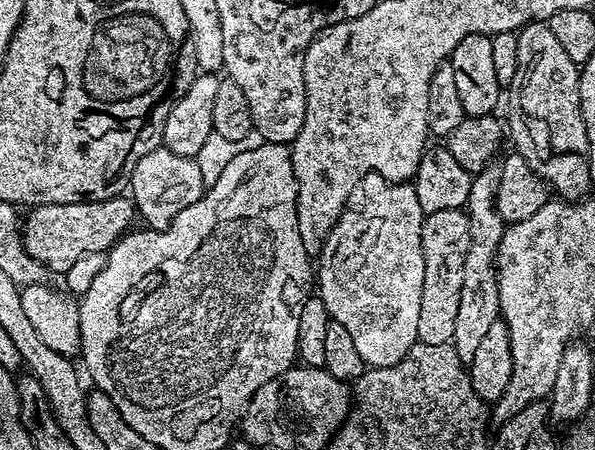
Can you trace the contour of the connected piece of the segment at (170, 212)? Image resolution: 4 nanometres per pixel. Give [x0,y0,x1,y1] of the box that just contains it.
[128,147,207,229]

